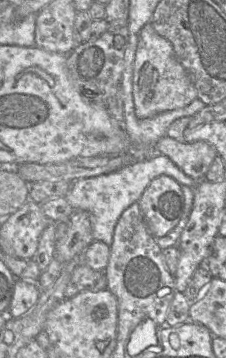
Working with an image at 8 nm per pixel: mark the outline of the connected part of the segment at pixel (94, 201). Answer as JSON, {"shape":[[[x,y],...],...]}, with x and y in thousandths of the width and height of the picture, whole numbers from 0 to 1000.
{"shape":[[[686,430],[664,439],[606,444],[482,486],[345,500],[319,508],[314,525],[288,553],[332,589],[385,589],[398,595],[412,670],[451,673],[491,687],[509,631],[540,595],[588,567],[611,564],[673,503],[712,489],[757,492],[801,517],[850,525],[863,525],[881,508],[823,489],[735,433]]]}

